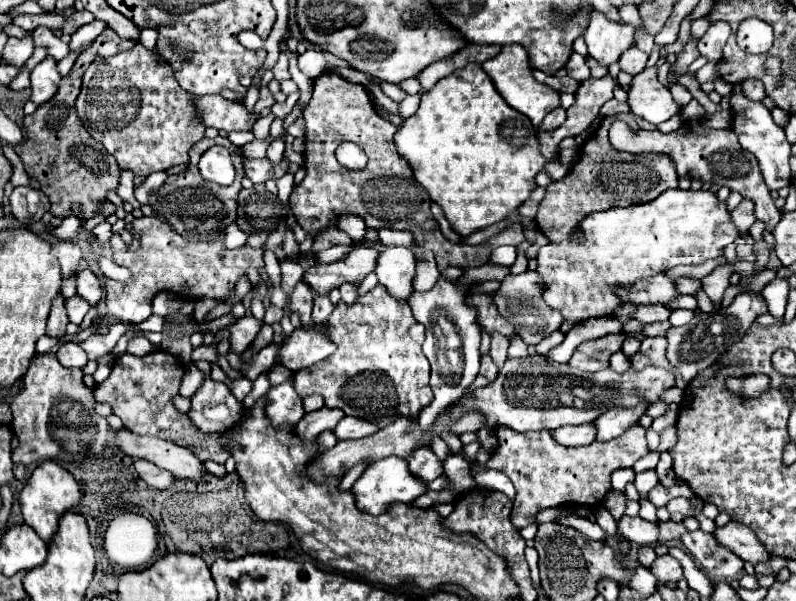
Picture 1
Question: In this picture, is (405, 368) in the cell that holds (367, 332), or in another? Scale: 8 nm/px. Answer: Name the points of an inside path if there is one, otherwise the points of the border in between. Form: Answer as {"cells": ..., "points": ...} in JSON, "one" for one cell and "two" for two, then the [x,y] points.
{"cells":"one","points":[[390,363]]}

